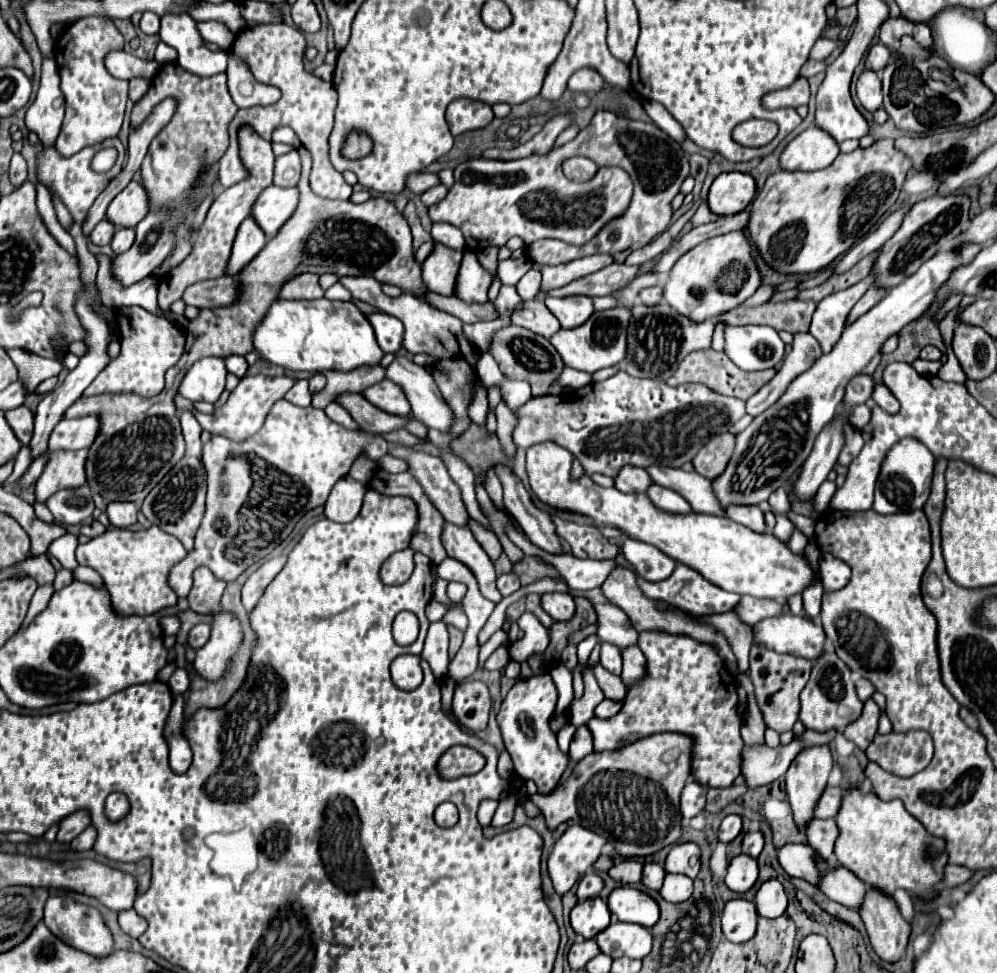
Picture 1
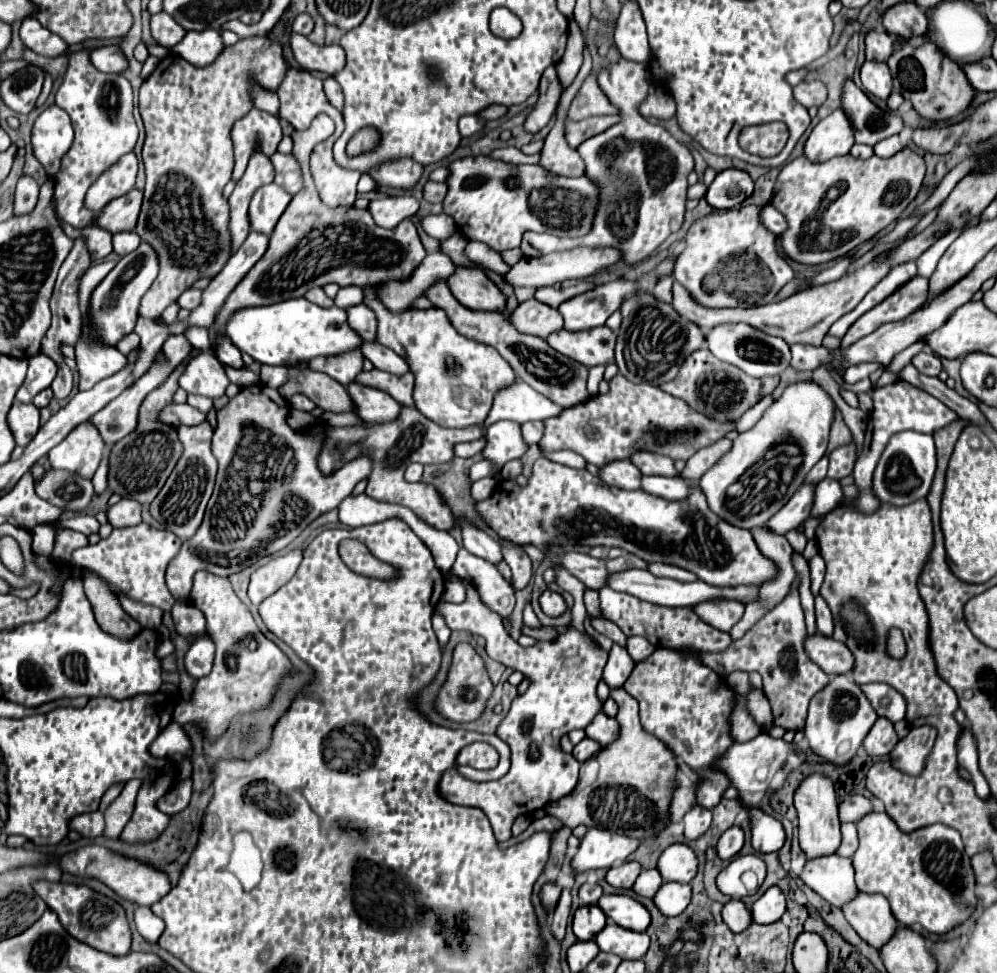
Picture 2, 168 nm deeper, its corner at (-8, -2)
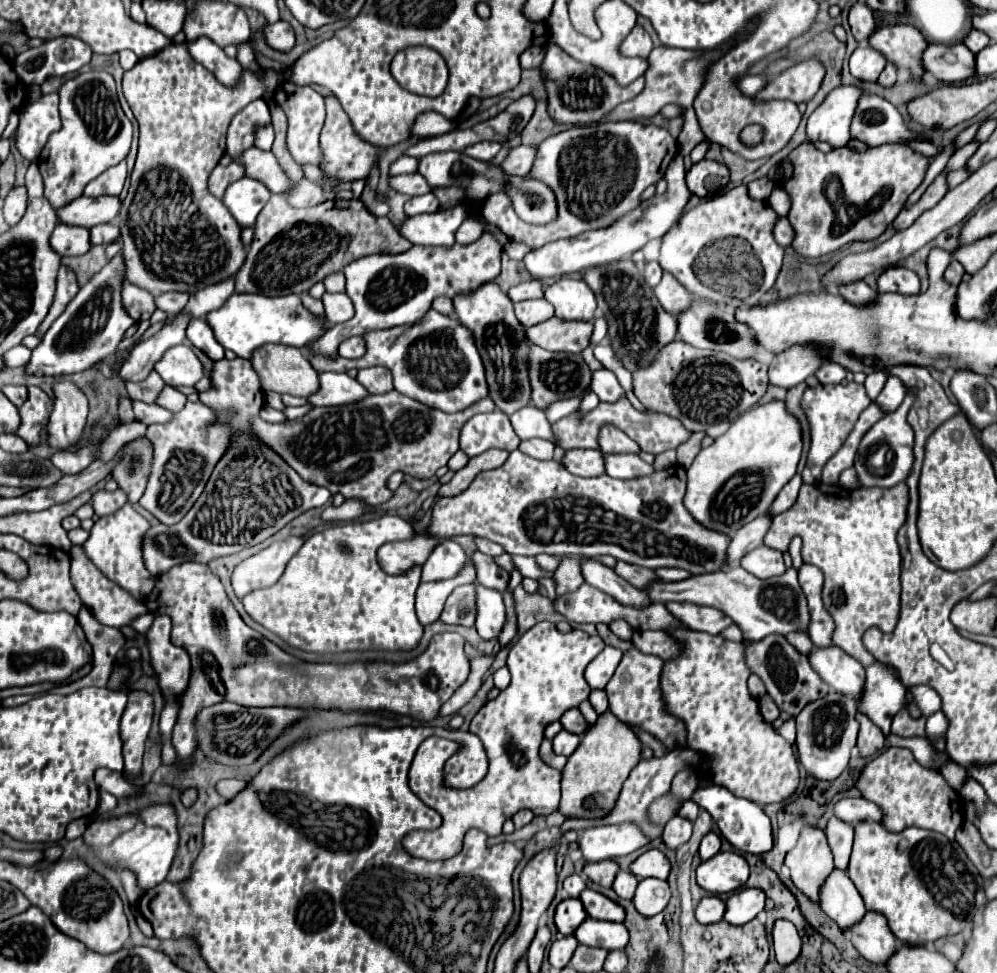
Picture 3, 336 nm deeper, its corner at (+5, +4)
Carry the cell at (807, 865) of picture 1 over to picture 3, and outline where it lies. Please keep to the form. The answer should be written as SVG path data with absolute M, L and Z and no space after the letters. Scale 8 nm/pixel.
M837 868L831 872L825 888L821 888L821 910L837 922L843 932L851 930L867 914L855 884L849 880L847 872L837 872Z

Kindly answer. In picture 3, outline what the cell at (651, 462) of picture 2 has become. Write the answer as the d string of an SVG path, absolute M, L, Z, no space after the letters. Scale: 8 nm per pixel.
M603 426L599 430L599 448L601 452L639 452L637 444L615 426Z

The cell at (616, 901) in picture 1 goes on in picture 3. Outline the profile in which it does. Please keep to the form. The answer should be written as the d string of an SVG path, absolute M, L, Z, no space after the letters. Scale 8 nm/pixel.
M583 890L579 898L585 906L585 912L595 920L609 920L609 922L623 922L625 920L623 908L617 902L609 900L607 896L603 896L595 890Z

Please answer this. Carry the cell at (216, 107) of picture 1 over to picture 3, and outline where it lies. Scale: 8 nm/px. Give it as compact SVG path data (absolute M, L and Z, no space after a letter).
M169 44L125 72L123 94L139 122L139 154L131 174L129 194L117 216L127 280L131 284L149 288L153 296L165 292L195 294L211 284L233 278L239 272L247 258L247 246L241 242L241 226L233 220L223 202L207 190L207 178L225 152L225 134L231 118L249 102L263 98L265 90L275 90L281 84L279 78L281 76L271 70L265 70L263 78L243 70L241 88L225 88L213 80L209 70L191 58L185 44Z

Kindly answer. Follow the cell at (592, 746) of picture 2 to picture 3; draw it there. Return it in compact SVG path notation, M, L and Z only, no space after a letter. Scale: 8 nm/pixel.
M561 730L555 738L553 738L553 752L555 754L563 754L563 756L571 756L571 752L579 746L579 736L577 734L569 734L565 730Z

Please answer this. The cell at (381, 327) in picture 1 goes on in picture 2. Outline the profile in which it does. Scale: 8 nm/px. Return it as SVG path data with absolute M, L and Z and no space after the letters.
M366 304L348 308L348 322L350 326L354 326L354 330L358 330L358 334L362 334L366 342L376 342L378 320L374 318L374 312Z

